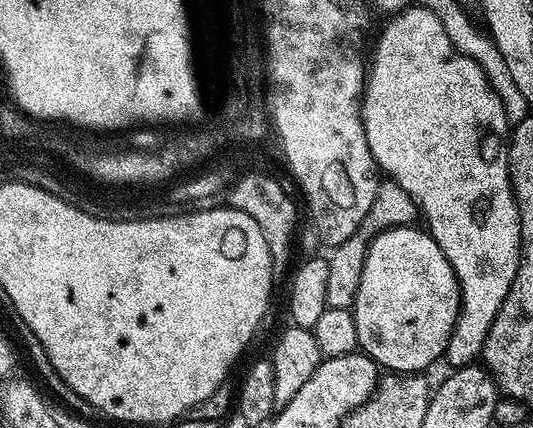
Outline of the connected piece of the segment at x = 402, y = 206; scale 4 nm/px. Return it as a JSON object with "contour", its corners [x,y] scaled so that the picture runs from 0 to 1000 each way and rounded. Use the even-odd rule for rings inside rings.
{"contour":[[[722,423],[709,435],[707,458],[696,479],[692,502],[677,519],[675,544],[623,579],[621,593],[615,598],[614,717],[621,722],[660,720],[666,685],[674,675],[674,647],[681,629],[685,584],[692,577],[692,558],[687,554],[709,549],[713,540],[722,540],[728,530],[758,530],[773,523],[784,509],[784,502],[782,477],[775,472],[775,465],[747,428]]]}

